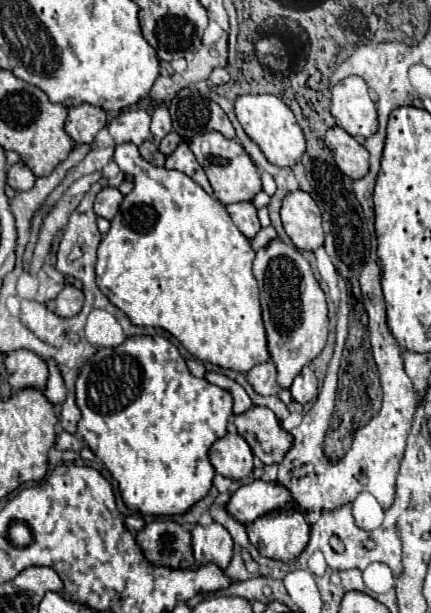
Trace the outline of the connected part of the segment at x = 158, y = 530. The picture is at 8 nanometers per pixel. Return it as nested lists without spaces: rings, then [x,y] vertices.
[[[175,520],[145,524],[145,528],[135,534],[135,540],[145,554],[145,560],[153,566],[167,566],[173,570],[197,568],[191,550],[191,534]]]

